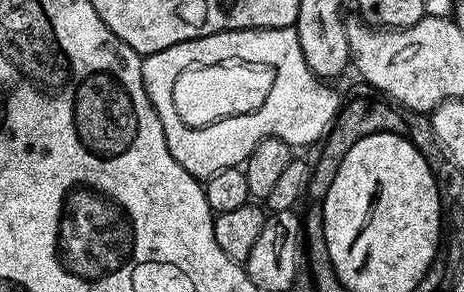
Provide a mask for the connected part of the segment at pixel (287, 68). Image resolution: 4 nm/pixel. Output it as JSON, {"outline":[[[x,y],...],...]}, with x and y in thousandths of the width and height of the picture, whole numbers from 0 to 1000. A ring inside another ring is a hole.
{"outline":[[[640,92],[629,96],[519,96],[498,110],[468,110],[448,116],[440,130],[414,130],[405,144],[379,144],[379,158],[362,158],[362,171],[336,171],[336,185],[319,185],[306,195],[306,277],[310,308],[345,404],[345,432],[353,445],[353,473],[362,486],[362,514],[405,596],[420,610],[450,610],[463,603],[478,575],[511,575],[528,565],[530,548],[560,500],[569,473],[603,473],[629,500],[642,493],[677,493],[700,469],[718,421],[728,404],[733,380],[733,339],[718,315],[705,277],[685,271],[685,257],[664,226],[655,205],[655,171],[647,164],[647,130]],[[565,209],[591,236],[591,277],[586,308],[578,308],[578,336],[565,360],[534,390],[494,397],[481,411],[468,411],[448,438],[407,438],[379,390],[379,363],[371,349],[371,295],[379,295],[379,267],[397,253],[412,226],[429,212],[547,212]]]}

